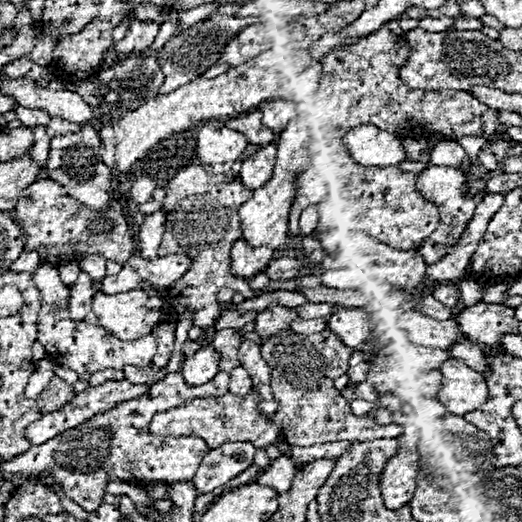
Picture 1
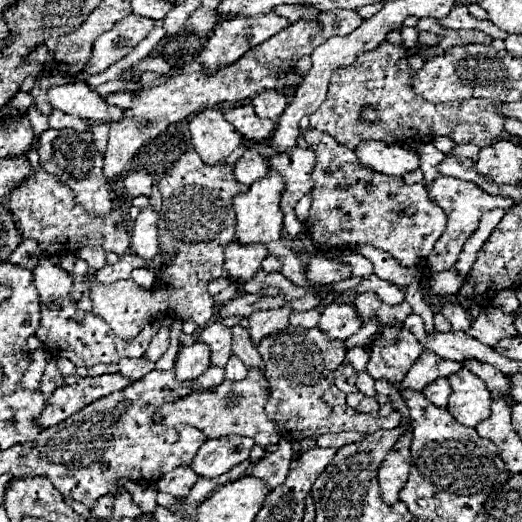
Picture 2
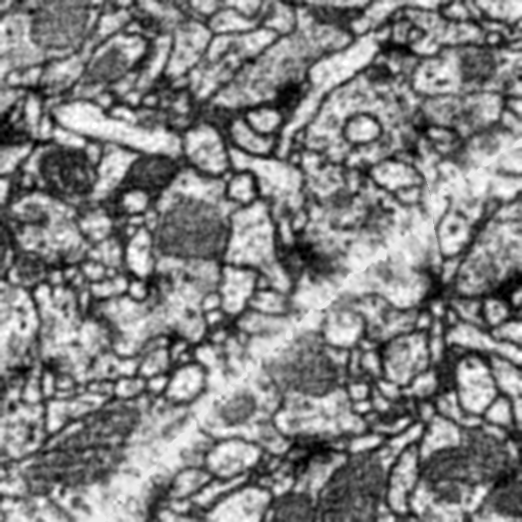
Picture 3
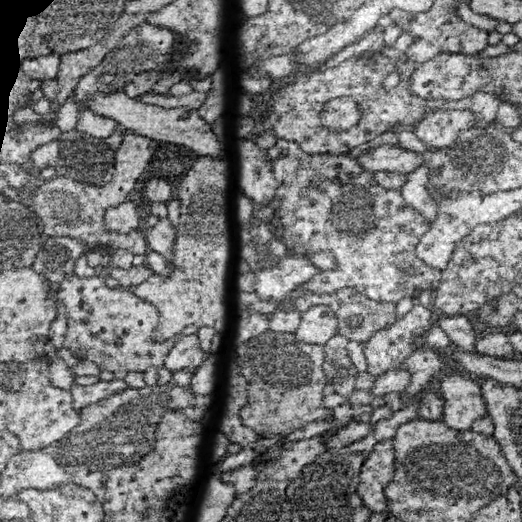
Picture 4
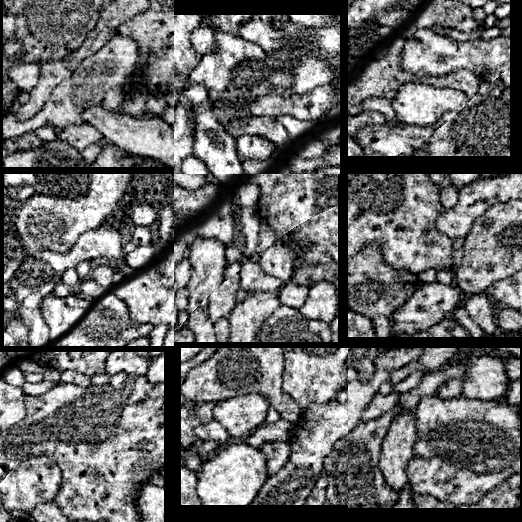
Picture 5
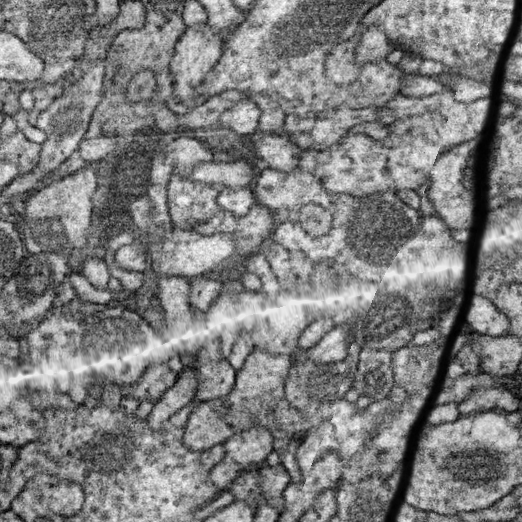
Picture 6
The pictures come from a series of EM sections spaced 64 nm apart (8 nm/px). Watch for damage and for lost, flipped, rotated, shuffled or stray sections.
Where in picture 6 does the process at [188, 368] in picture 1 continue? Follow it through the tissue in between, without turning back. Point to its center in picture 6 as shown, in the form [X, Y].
[186, 387]

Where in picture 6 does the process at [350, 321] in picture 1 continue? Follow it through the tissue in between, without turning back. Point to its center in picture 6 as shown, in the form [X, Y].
[331, 349]

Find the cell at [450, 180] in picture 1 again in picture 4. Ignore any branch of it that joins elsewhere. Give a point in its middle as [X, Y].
[458, 212]

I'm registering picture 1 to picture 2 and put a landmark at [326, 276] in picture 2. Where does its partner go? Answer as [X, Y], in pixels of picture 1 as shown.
[331, 284]

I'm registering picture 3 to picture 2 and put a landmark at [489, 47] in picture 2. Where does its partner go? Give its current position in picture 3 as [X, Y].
[481, 41]

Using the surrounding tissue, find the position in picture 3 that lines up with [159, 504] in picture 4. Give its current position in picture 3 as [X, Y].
[139, 505]

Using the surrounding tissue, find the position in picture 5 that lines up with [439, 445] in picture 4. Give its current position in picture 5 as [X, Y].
[456, 417]

